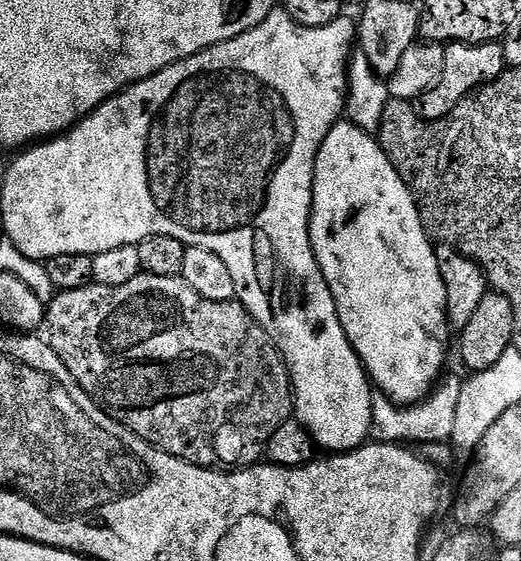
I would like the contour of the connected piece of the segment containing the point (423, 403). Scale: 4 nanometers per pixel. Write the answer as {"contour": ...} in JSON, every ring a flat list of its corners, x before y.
{"contour":[[443,377,425,398,413,404,399,404,385,396,375,397,373,433,381,441,395,444,445,443,449,440,456,420,456,407,460,405,463,379,445,378]]}

